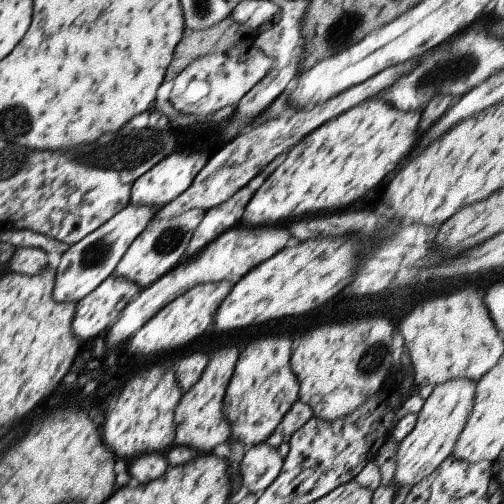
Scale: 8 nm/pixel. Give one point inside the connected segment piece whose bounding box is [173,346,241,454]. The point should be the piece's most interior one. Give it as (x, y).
(200, 424)

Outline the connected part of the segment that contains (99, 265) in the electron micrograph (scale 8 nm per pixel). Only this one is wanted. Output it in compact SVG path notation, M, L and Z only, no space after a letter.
M128 202L126 208L117 212L108 222L69 247L62 254L56 269L54 298L63 303L68 301L77 303L90 294L103 280L113 274L130 243L150 224L160 208L162 207Z

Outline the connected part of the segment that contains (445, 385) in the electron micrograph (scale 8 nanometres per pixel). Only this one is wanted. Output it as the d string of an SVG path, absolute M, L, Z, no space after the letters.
M456 377L436 385L417 414L412 432L398 443L396 472L393 481L398 487L412 486L428 478L453 453L456 440L464 430L473 410L477 383L466 377Z

